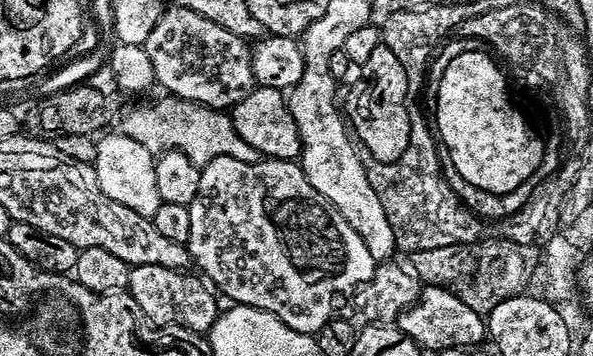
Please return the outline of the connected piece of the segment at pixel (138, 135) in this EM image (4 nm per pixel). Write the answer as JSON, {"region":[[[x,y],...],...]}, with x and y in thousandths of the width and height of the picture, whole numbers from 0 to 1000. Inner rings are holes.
{"region":[[[277,267],[275,275],[250,295],[216,309],[196,351],[197,371],[238,402],[258,435],[297,419],[310,404],[310,351],[314,351],[314,407],[310,427],[322,461],[342,463],[364,438],[393,438],[408,455],[432,455],[438,444],[433,421],[400,379],[391,331],[376,309],[342,312],[339,298],[322,298],[320,317],[310,323],[314,287],[307,272]]]}

